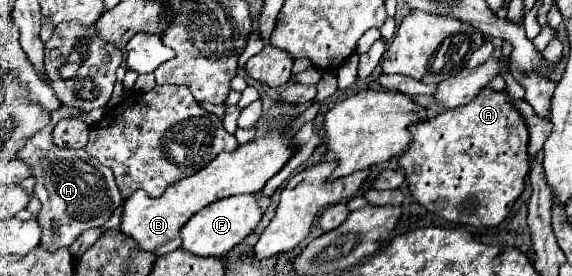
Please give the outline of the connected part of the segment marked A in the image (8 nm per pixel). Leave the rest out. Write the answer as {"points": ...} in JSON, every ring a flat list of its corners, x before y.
{"points":[[485,87,471,103,449,109,441,115,411,125,413,143,399,157,405,169,405,179,413,197,431,213,457,225,497,227,513,209,513,203,523,193,525,177,529,173,529,131,523,115,513,107,509,95]]}

